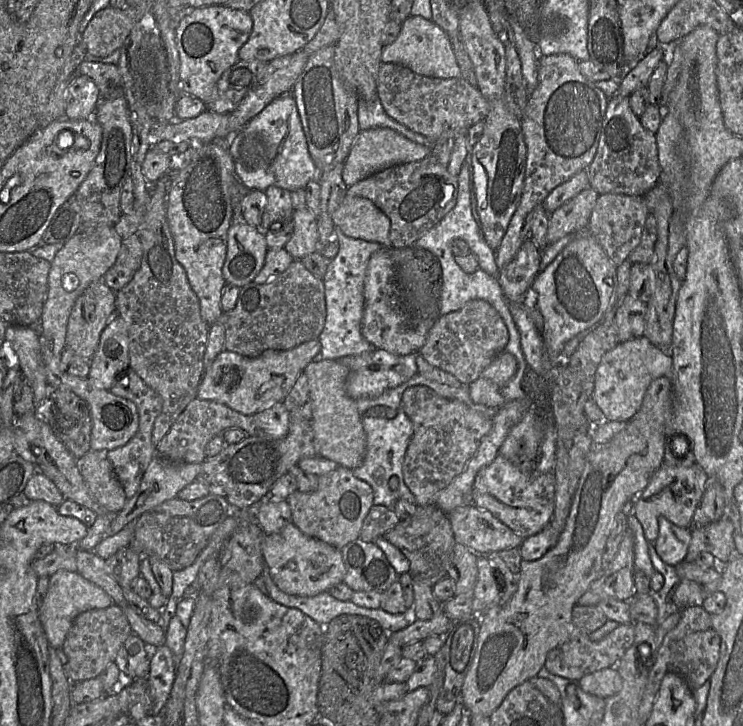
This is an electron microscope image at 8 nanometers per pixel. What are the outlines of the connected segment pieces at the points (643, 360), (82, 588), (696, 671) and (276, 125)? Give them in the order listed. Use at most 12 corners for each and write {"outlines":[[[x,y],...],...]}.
{"outlines":[[[645,336],[602,357],[591,398],[627,422],[650,384],[670,377],[670,352]],[[58,570],[39,608],[48,644],[61,649],[73,620],[112,598],[78,572]],[[712,627],[673,645],[670,671],[695,690],[714,673],[721,638]],[[291,92],[226,142],[248,190],[317,179]]]}

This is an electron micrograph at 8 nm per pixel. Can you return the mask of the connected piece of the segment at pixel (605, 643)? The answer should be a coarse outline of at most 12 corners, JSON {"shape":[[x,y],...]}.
{"shape":[[632,622],[599,641],[587,632],[551,650],[544,668],[578,681],[614,667],[632,646]]}

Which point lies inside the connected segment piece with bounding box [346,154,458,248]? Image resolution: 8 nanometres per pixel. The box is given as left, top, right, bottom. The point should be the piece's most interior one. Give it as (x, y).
(415, 196)

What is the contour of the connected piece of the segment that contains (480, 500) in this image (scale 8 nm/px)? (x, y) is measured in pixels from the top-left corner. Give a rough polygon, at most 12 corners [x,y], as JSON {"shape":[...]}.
{"shape":[[500,454],[471,504],[524,539],[550,524],[555,473]]}

